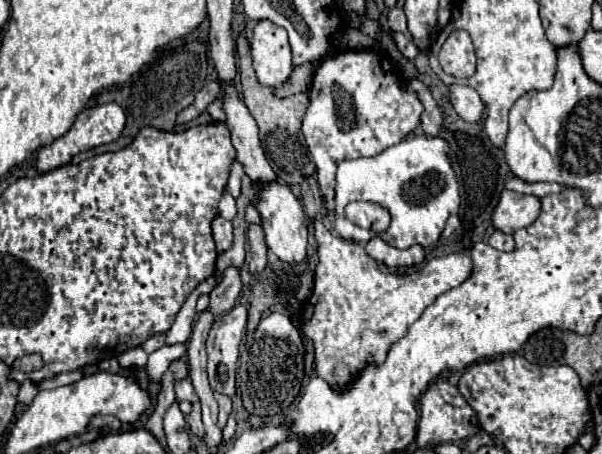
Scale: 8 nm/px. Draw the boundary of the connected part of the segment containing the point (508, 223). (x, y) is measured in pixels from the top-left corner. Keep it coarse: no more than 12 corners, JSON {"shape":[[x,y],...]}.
{"shape":[[504,191],[492,213],[500,231],[528,227],[540,213],[540,197]]}

